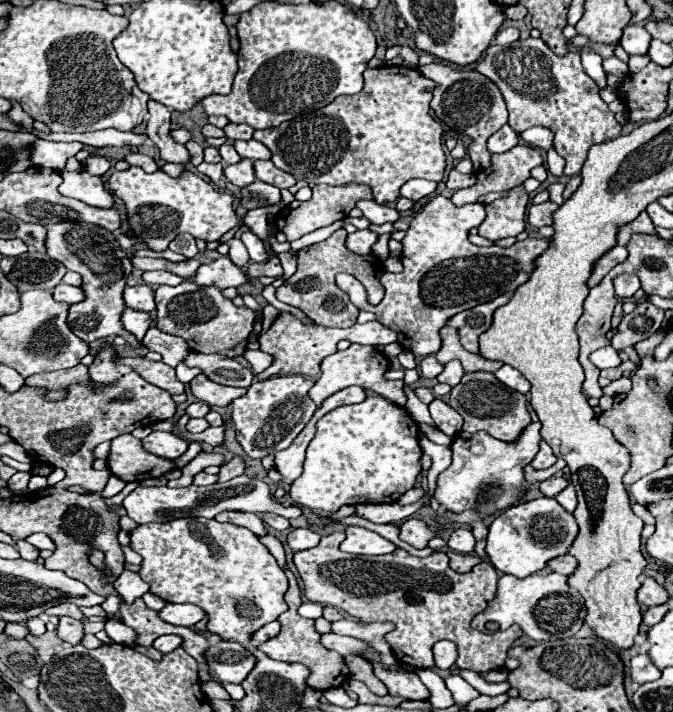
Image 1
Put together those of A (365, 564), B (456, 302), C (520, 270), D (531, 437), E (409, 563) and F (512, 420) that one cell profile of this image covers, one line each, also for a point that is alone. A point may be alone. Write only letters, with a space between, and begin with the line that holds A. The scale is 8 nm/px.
A E
B C
D
F

